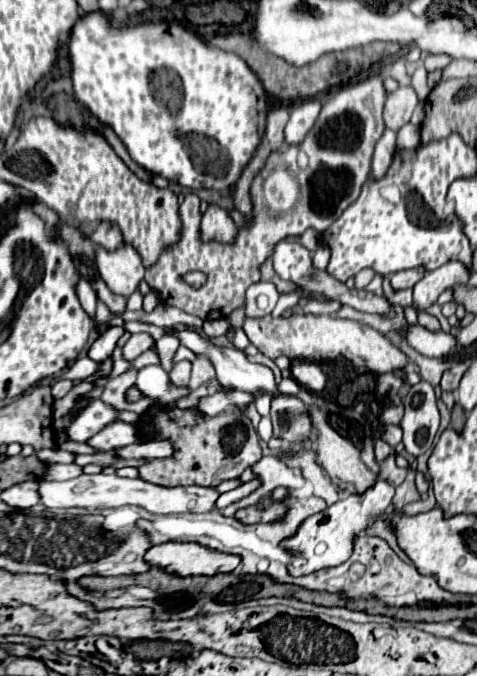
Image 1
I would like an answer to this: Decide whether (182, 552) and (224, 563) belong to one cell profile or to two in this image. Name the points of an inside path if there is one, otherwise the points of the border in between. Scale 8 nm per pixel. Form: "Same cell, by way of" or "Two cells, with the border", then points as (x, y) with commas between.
Same cell, by way of (204, 560)

